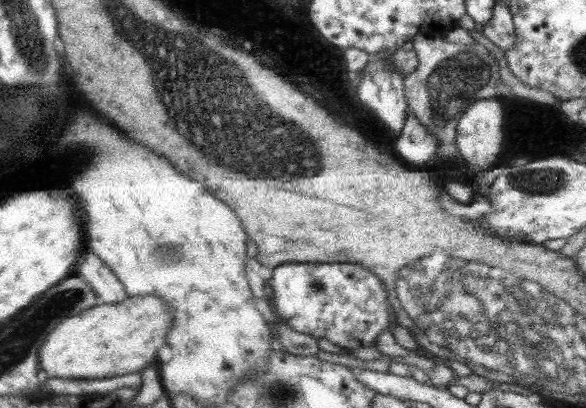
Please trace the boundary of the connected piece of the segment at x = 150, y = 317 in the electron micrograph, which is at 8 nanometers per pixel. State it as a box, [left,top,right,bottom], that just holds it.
[37,296,172,380]

